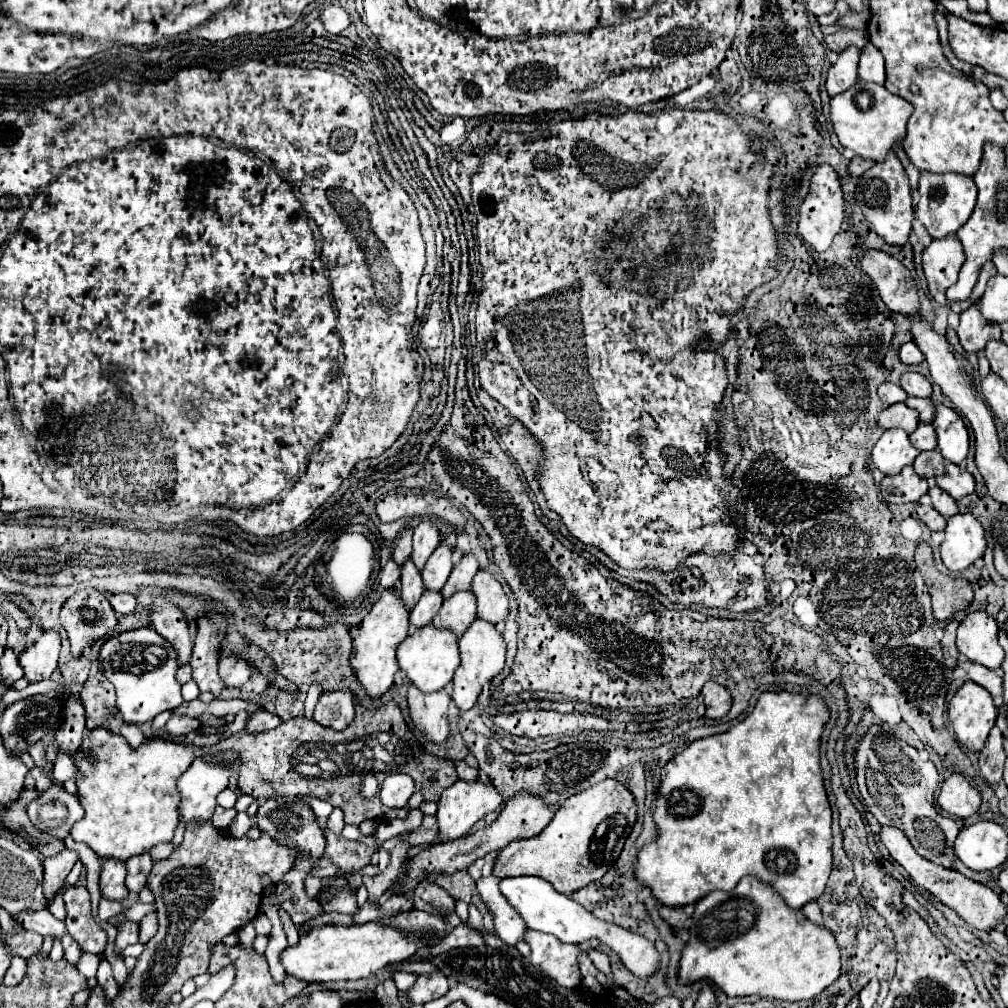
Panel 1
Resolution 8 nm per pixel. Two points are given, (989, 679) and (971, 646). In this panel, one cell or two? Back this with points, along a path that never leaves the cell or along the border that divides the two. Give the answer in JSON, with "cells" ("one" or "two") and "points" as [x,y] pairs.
{"cells":"two","points":[[959,653],[962,653],[972,662],[977,662],[990,670],[995,670]]}

